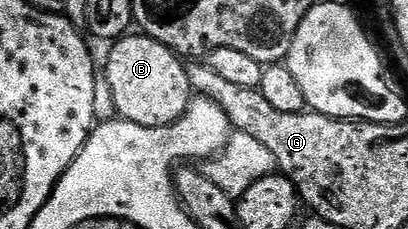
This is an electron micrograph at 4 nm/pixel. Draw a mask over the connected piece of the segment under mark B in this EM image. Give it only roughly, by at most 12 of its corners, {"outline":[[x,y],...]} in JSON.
{"outline":[[145,35],[109,46],[121,120],[175,125],[192,100],[183,58]]}

